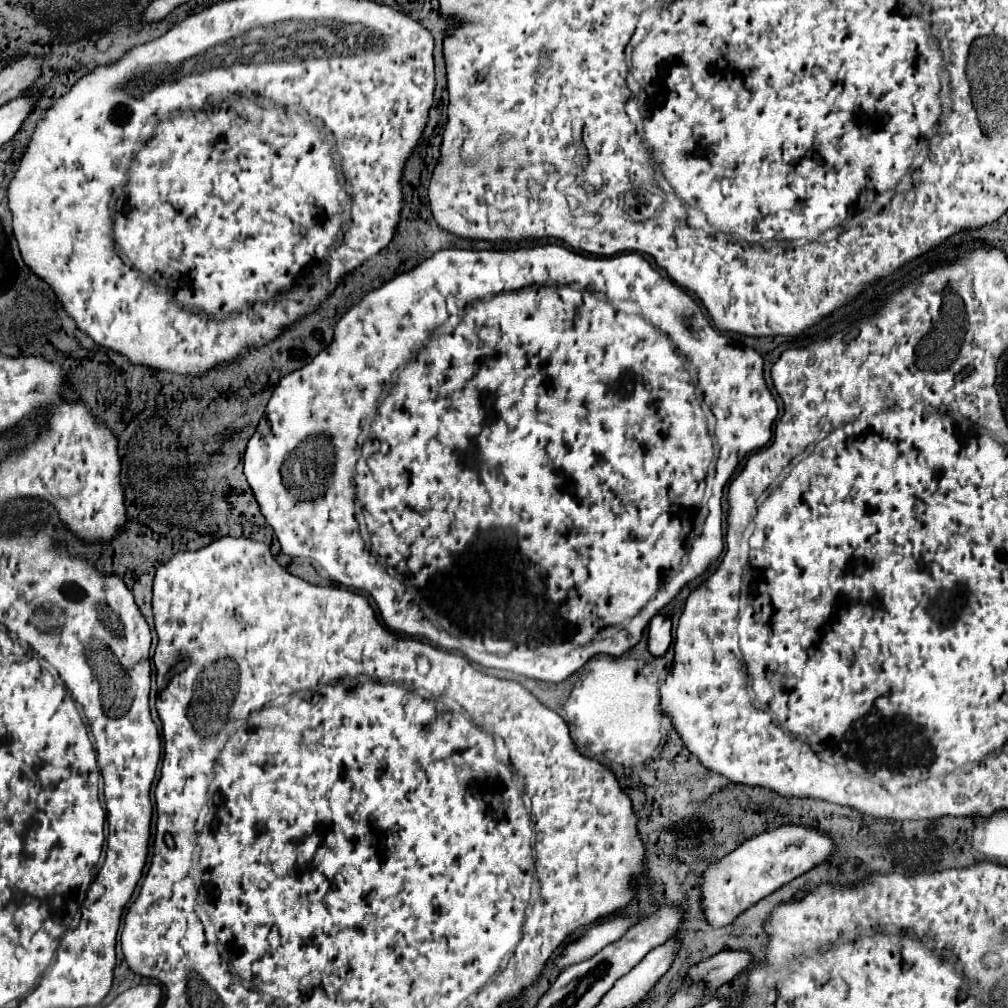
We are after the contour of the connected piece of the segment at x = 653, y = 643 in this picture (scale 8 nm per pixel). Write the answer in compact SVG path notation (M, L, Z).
M655 616L649 624L649 652L653 656L663 656L671 644L671 618Z

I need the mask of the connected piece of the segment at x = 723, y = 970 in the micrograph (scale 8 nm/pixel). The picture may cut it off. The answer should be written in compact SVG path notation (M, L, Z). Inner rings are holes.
M725 950L715 956L711 956L705 962L699 962L689 970L691 980L705 980L707 992L717 990L721 984L731 982L735 976L739 976L747 966L753 962L753 954L745 950Z

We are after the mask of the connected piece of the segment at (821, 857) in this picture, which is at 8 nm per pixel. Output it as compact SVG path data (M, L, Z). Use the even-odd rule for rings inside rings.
M781 826L771 832L759 834L743 842L737 850L727 854L723 860L711 864L701 880L705 916L711 926L729 926L757 900L779 890L797 876L809 872L817 864L823 864L833 854L833 838L811 826Z

